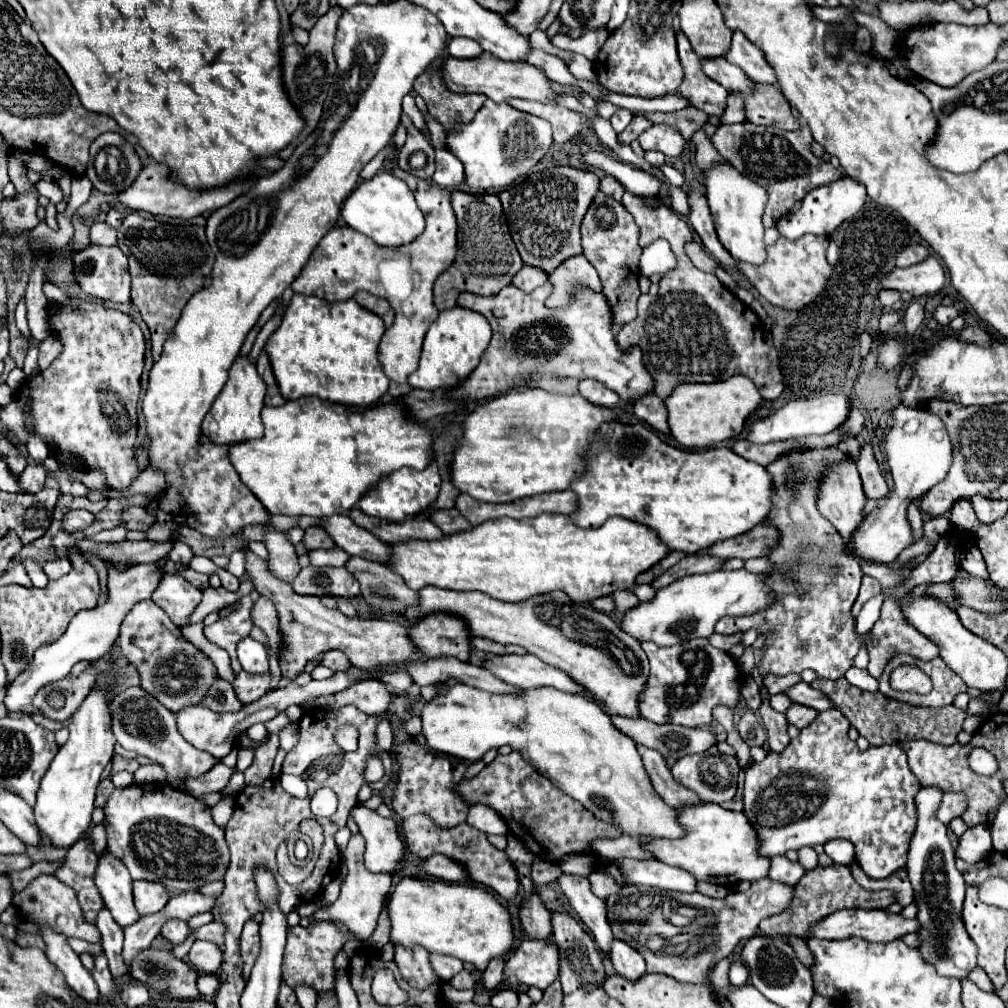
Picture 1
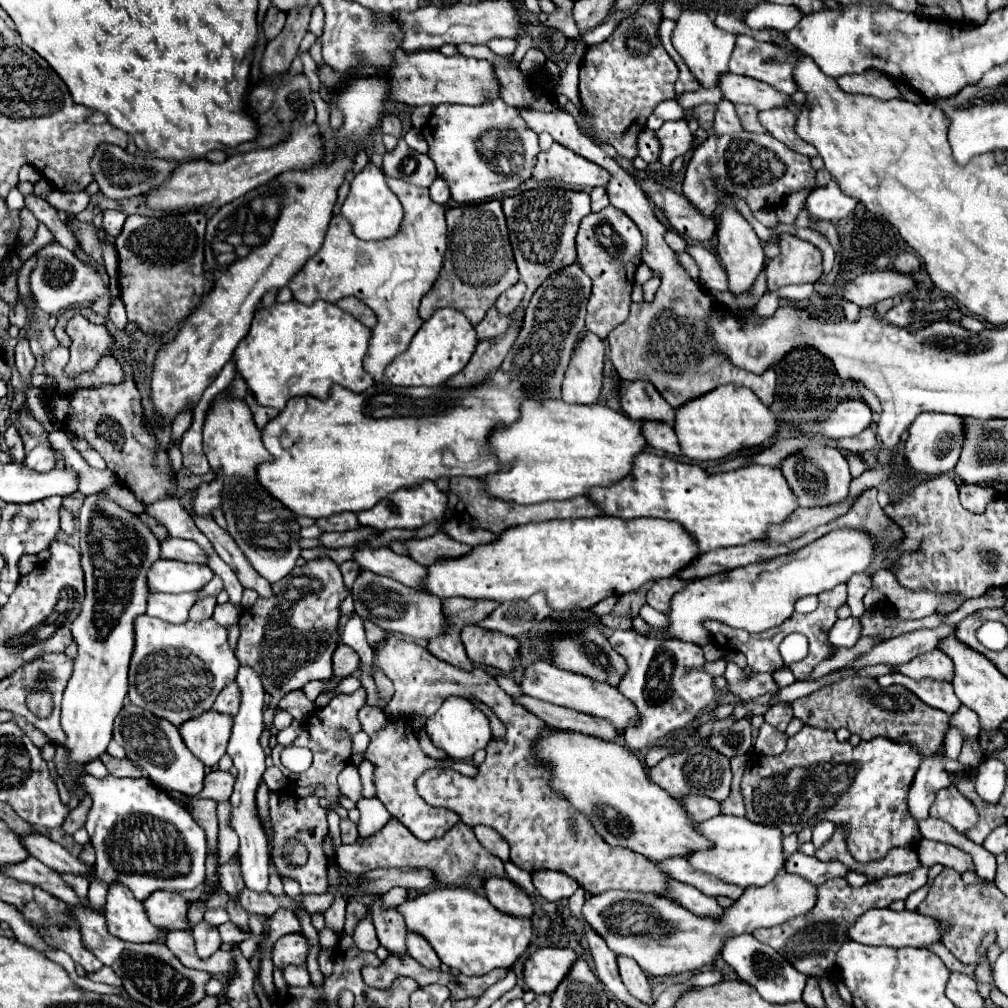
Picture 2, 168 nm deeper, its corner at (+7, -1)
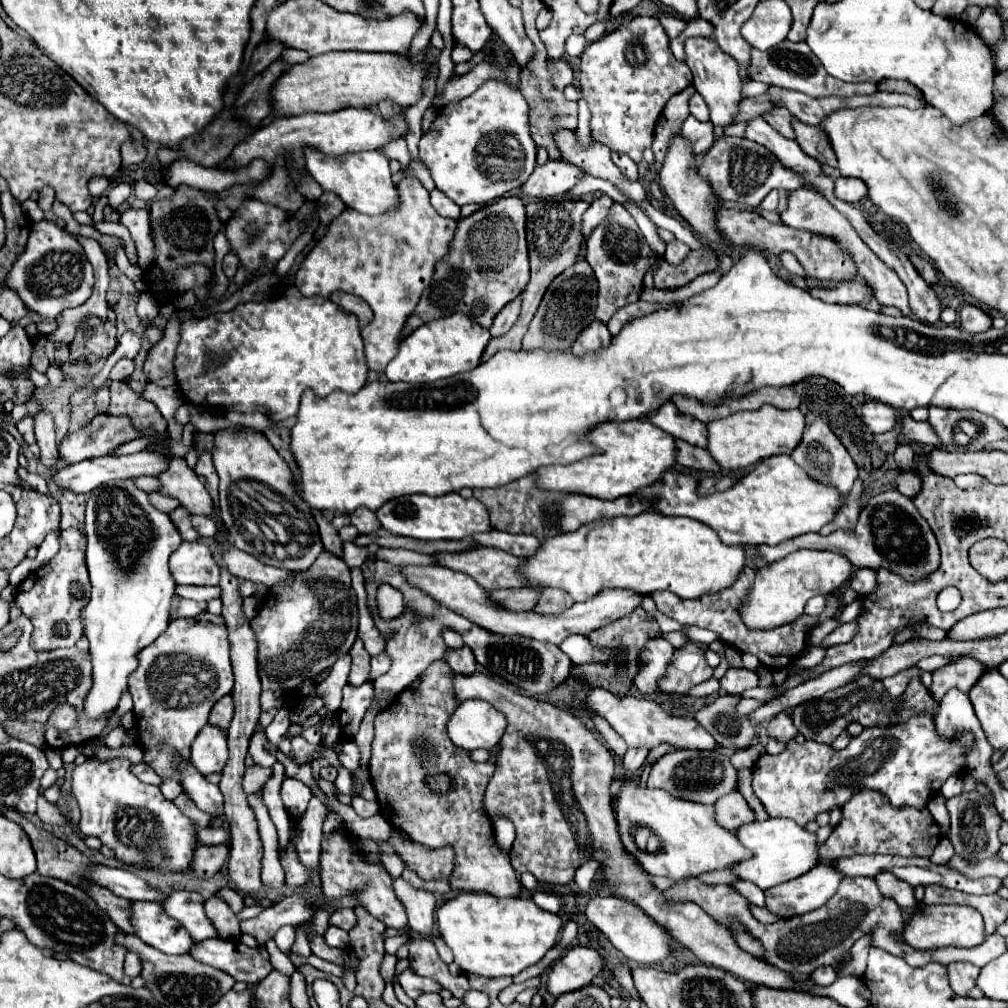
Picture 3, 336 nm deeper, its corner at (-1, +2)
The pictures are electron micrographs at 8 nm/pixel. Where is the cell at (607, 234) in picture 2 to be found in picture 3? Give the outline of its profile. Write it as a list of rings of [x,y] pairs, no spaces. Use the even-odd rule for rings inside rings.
[[[614,203],[604,223],[598,225],[586,239],[586,261],[590,263],[598,279],[598,305],[596,305],[598,321],[608,323],[610,317],[620,307],[636,303],[640,299],[642,277],[646,269],[654,263],[654,259],[656,255],[652,253],[652,249],[648,249],[644,237],[640,237],[640,229],[636,229],[636,223],[632,221],[632,217],[628,217],[624,205]]]

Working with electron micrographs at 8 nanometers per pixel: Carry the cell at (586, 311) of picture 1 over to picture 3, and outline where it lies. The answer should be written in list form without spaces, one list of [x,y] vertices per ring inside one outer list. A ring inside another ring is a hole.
[[[666,401],[664,405],[660,405],[660,409],[650,413],[648,421],[654,423],[656,427],[660,427],[662,431],[670,433],[676,439],[684,439],[692,445],[706,447],[706,427],[704,427],[704,423],[696,421],[690,415],[684,415],[674,405],[674,401]]]

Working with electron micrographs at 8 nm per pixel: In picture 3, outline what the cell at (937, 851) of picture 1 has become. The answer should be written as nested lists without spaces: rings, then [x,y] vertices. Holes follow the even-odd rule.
[[[948,691],[940,701],[940,713],[934,719],[936,731],[940,737],[952,741],[964,733],[974,735],[972,751],[982,751],[982,765],[990,765],[992,745],[988,743],[986,735],[982,733],[982,725],[972,709],[972,703],[966,693],[962,691]]]

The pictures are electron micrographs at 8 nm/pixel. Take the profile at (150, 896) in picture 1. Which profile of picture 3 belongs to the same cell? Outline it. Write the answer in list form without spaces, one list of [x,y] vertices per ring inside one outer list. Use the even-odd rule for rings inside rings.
[[[172,891],[162,903],[164,911],[176,919],[194,941],[216,937],[216,929],[204,915],[204,899],[196,891]]]

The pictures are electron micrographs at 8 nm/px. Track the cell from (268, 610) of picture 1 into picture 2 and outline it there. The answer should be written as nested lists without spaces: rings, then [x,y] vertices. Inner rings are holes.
[[[322,556],[304,566],[296,566],[284,580],[272,584],[270,598],[258,598],[252,608],[244,610],[236,658],[240,664],[252,666],[260,676],[264,690],[272,696],[268,708],[276,708],[284,694],[302,688],[310,680],[332,678],[332,652],[340,644],[340,604],[346,596],[348,590],[342,582],[338,564]],[[308,606],[320,612],[294,612],[294,608],[302,610]]]

